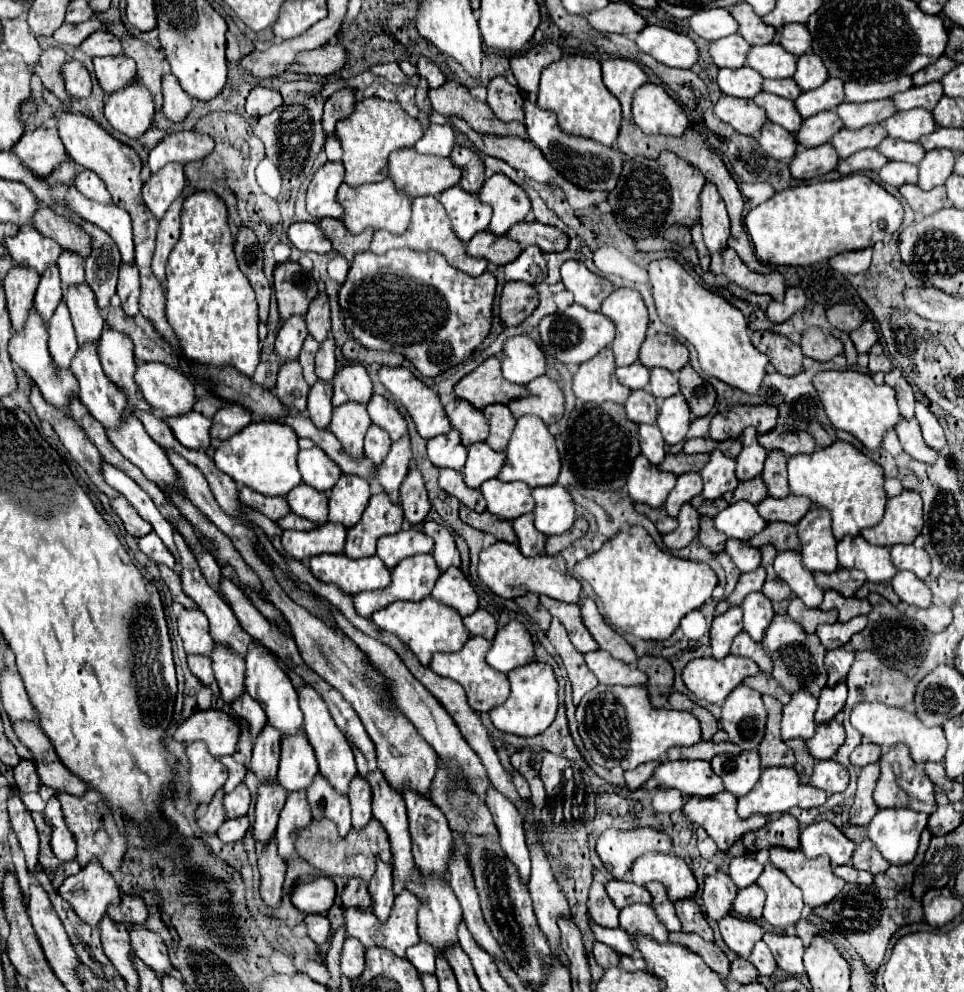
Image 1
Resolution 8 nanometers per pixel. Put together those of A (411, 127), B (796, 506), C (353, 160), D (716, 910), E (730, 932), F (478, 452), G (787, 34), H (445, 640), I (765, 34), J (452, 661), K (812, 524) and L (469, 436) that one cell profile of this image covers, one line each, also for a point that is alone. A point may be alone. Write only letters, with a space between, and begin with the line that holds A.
A C
B
D
E
F
G
H
I
J
K
L

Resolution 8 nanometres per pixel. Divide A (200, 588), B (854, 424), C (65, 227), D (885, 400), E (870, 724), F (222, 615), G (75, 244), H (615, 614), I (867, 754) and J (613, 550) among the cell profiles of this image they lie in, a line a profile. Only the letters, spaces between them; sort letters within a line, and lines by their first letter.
A F
B D
C G
E
H J
I

